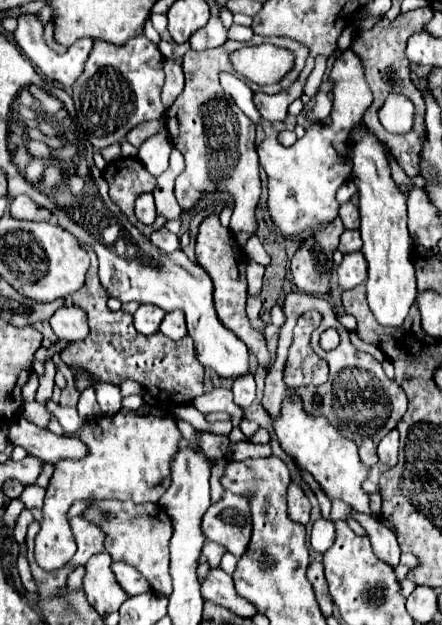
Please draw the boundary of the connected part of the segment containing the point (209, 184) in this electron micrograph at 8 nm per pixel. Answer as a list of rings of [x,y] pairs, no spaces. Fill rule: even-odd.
[[[254,35],[248,43],[238,41],[226,41],[224,45],[216,49],[206,51],[188,51],[184,55],[184,75],[186,75],[186,87],[182,95],[172,103],[172,107],[166,109],[166,123],[172,137],[174,147],[186,155],[186,169],[176,177],[176,199],[184,211],[190,212],[196,208],[199,200],[208,191],[214,191],[218,187],[225,187],[234,198],[234,208],[230,221],[230,231],[234,235],[248,233],[256,235],[256,207],[260,199],[260,165],[258,155],[254,149],[254,123],[234,105],[234,101],[222,91],[218,83],[218,73],[225,71],[236,74],[230,66],[230,53],[240,49],[242,45],[260,45],[260,43],[272,43],[284,49],[290,49],[296,55],[294,71],[290,71],[280,83],[260,87],[249,82],[249,87],[256,93],[263,91],[266,94],[276,94],[288,88],[304,69],[304,63],[308,59],[308,47],[302,43],[288,39],[288,37],[260,37]],[[232,171],[232,175],[230,175]]]

